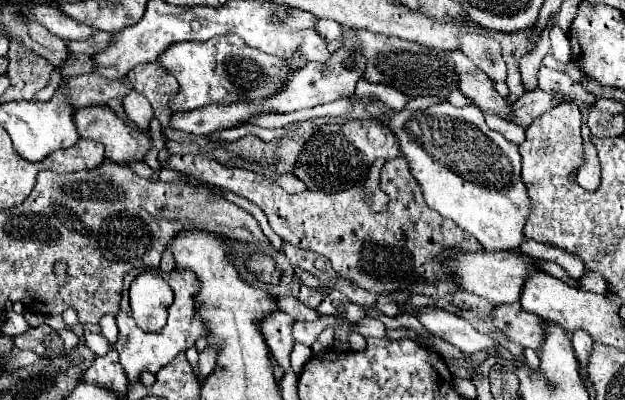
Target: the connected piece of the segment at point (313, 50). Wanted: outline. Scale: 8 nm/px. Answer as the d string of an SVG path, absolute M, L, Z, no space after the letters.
M304 31L304 43L298 47L300 55L290 57L288 67L292 71L302 69L308 63L328 63L330 61L330 51L326 47L326 39L322 39L316 31Z

